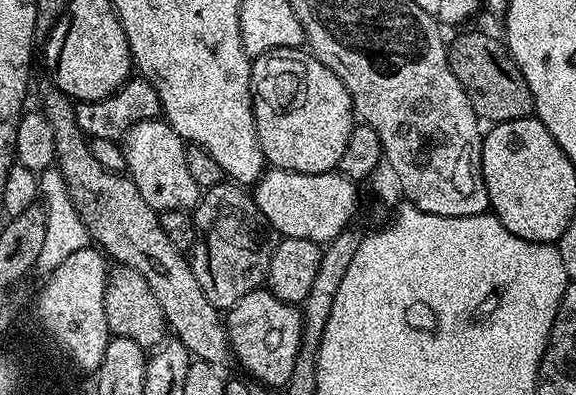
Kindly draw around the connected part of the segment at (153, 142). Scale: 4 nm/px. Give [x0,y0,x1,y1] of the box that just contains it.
[121,118,200,212]

